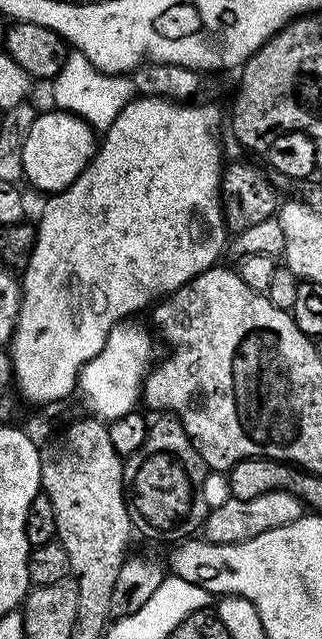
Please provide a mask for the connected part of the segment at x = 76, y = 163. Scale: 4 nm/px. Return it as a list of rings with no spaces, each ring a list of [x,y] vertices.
[[[49,108],[49,111],[38,113],[31,124],[31,132],[27,132],[27,140],[23,144],[23,178],[37,190],[56,192],[66,190],[72,182],[84,172],[85,167],[93,160],[99,145],[98,135],[93,127],[88,126],[76,114],[68,114],[66,110]]]

